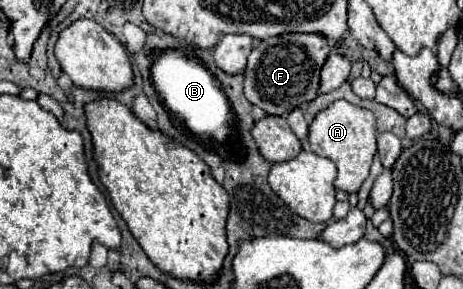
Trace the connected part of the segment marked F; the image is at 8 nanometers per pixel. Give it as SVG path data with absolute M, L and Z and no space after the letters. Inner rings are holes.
M286 33L260 41L250 57L244 71L244 95L252 105L266 109L270 115L290 113L294 107L312 101L318 95L320 69L330 53L330 45L322 35L308 33Z

